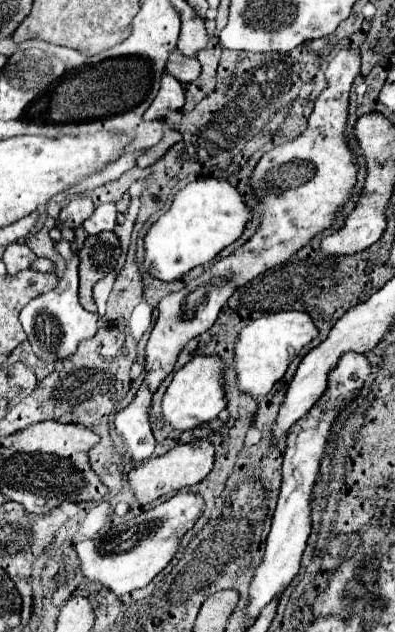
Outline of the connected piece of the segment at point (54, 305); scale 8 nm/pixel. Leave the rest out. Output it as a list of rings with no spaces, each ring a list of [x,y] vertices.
[[[60,241],[56,244],[56,250],[66,261],[66,271],[62,279],[58,279],[58,285],[54,289],[32,299],[20,313],[20,323],[28,335],[32,351],[44,361],[60,361],[72,355],[82,339],[90,339],[96,335],[98,319],[100,319],[98,313],[86,311],[78,301],[79,259],[72,253],[70,243]]]

